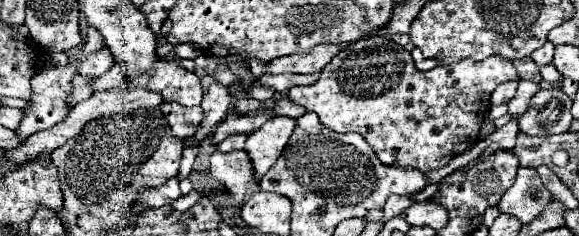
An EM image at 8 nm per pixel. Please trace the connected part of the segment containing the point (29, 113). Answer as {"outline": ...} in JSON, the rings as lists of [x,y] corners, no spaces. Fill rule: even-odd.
{"outline":[[[89,27],[87,31],[89,31],[89,33],[87,33],[87,37],[85,37],[85,45],[79,49],[77,55],[69,55],[67,65],[63,65],[63,67],[49,67],[49,69],[45,69],[45,71],[37,73],[37,75],[31,79],[31,85],[33,85],[31,107],[23,109],[23,111],[25,111],[25,119],[21,121],[21,127],[17,129],[17,135],[19,135],[19,137],[25,139],[25,137],[33,135],[35,131],[49,129],[49,127],[53,127],[55,123],[59,123],[61,119],[65,119],[65,115],[69,113],[69,105],[67,105],[65,99],[67,99],[67,95],[69,95],[69,91],[71,91],[71,79],[77,75],[83,59],[87,59],[91,53],[97,53],[97,51],[101,51],[101,49],[105,47],[103,35],[101,35],[95,27]]]}

